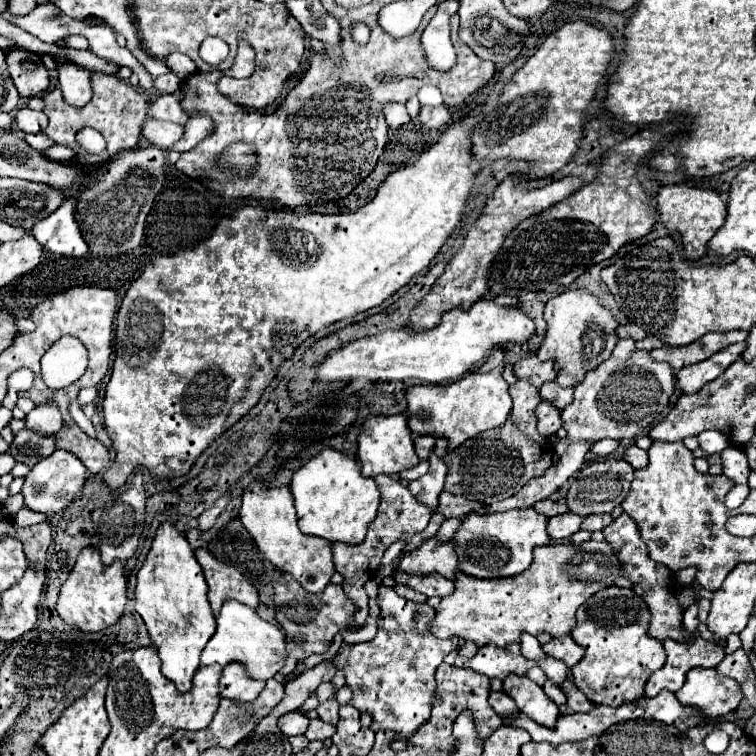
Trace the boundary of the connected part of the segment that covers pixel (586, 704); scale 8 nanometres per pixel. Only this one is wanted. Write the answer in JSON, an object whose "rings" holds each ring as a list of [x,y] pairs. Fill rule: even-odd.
{"rings":[[[570,681],[564,683],[562,691],[564,691],[564,695],[568,697],[568,709],[570,709],[572,713],[584,713],[584,711],[590,711],[590,709],[594,707],[594,703],[588,701],[586,695],[582,695],[580,689],[574,687]]]}

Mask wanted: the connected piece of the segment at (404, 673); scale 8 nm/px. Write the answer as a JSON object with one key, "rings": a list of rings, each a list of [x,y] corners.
{"rings":[[[380,585],[378,587],[378,605],[380,605],[380,617],[378,617],[378,633],[372,641],[348,645],[342,643],[338,653],[332,657],[334,667],[344,671],[346,685],[352,689],[352,701],[350,705],[356,707],[360,713],[372,715],[372,729],[392,729],[396,739],[406,739],[412,735],[420,725],[424,725],[430,717],[432,699],[436,693],[436,681],[434,673],[442,659],[458,649],[458,639],[438,639],[428,631],[428,625],[434,621],[434,609],[426,603],[414,603],[404,597],[400,597],[392,587]]]}

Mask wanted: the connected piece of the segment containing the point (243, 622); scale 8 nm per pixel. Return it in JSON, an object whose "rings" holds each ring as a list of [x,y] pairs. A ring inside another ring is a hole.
{"rings":[[[234,599],[226,601],[220,609],[220,615],[216,617],[216,633],[212,639],[206,643],[200,661],[202,665],[226,665],[226,663],[240,663],[246,669],[246,675],[258,681],[268,681],[272,679],[286,663],[286,641],[284,633],[258,617],[258,613],[252,607],[246,607]]]}

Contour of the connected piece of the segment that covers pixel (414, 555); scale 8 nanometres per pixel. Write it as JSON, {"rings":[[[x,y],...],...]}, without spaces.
{"rings":[[[436,539],[424,541],[424,545],[400,559],[398,565],[400,571],[412,573],[412,575],[428,575],[428,573],[440,573],[444,577],[454,577],[458,571],[458,559],[454,553],[454,545],[440,543]]]}

